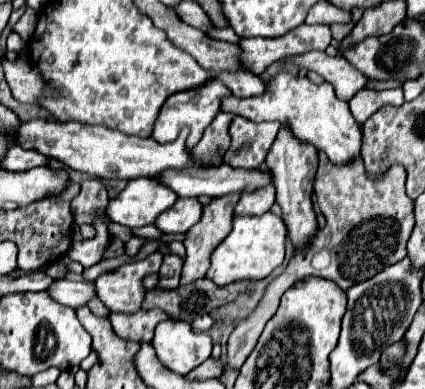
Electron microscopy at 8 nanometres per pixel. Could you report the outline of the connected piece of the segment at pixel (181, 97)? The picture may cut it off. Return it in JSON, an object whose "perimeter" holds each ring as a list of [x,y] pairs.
{"perimeter":[[[207,82],[207,86],[201,86],[201,90],[189,90],[187,94],[173,94],[163,104],[163,110],[159,112],[159,118],[155,120],[151,138],[155,138],[157,142],[175,142],[177,136],[179,136],[179,130],[183,126],[187,126],[189,128],[189,138],[187,138],[185,146],[187,146],[187,150],[191,150],[201,140],[205,128],[211,124],[211,120],[219,112],[221,100],[227,98],[227,96],[231,96],[231,92],[219,82]]]}

